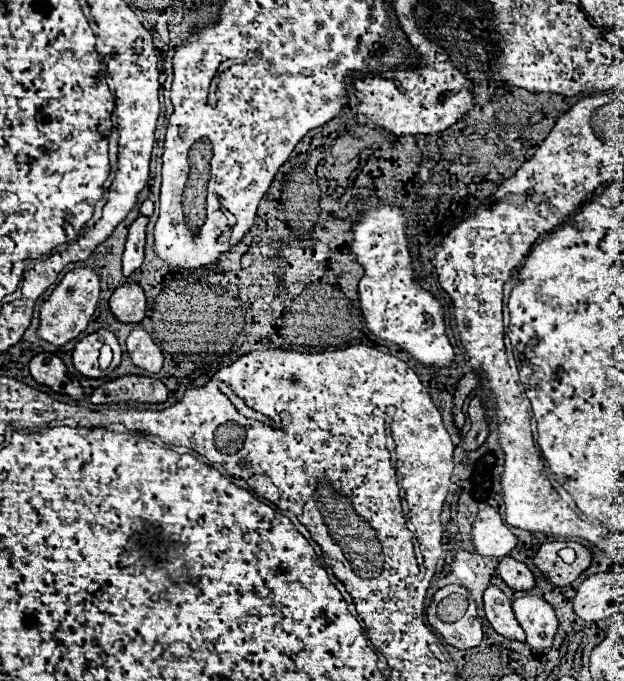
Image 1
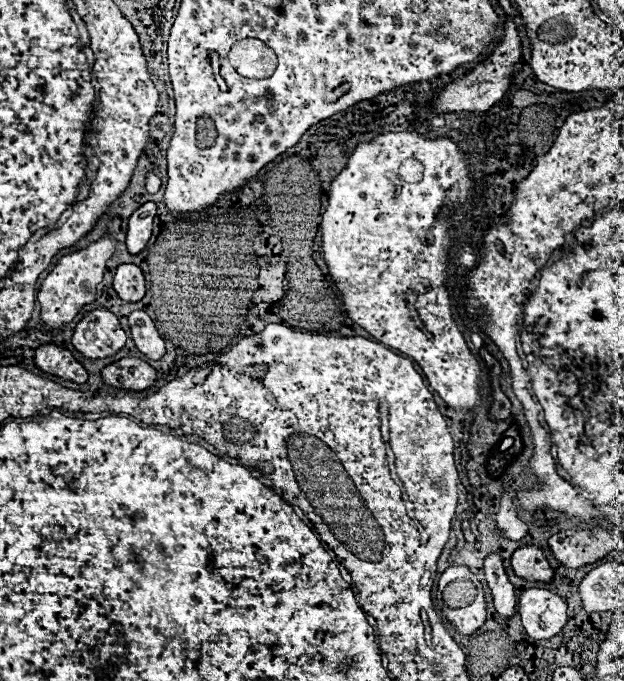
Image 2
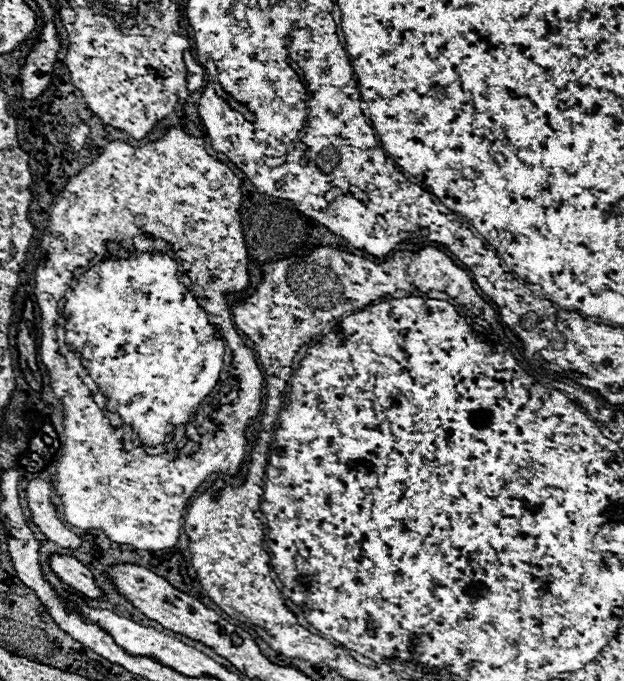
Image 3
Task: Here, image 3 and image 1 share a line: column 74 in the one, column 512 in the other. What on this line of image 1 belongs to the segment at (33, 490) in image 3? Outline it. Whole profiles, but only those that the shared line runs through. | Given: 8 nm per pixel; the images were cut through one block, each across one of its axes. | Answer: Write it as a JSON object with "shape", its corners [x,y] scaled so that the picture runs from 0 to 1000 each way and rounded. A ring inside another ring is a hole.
{"shape":[[[776,746],[756,769],[756,805],[769,816],[811,816],[827,802],[827,787],[804,767],[798,749]]]}

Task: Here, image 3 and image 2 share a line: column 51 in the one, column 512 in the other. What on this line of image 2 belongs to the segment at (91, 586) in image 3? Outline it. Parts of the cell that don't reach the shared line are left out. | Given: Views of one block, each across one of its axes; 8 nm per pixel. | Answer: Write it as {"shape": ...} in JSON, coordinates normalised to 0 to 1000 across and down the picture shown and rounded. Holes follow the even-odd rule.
{"shape":[[[862,802],[830,805],[821,814],[821,834],[824,834],[827,846],[843,849],[843,852],[881,855],[888,849],[888,837]]]}

